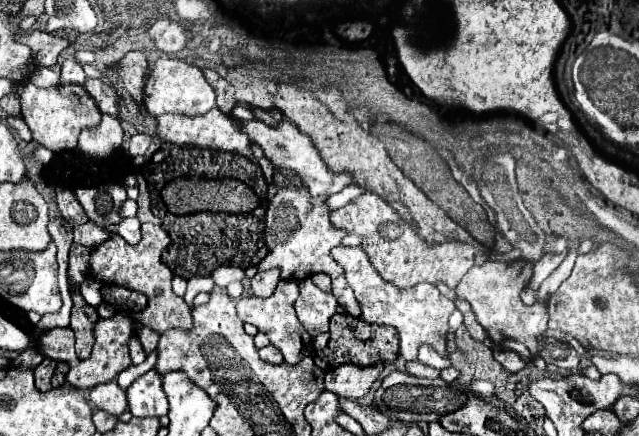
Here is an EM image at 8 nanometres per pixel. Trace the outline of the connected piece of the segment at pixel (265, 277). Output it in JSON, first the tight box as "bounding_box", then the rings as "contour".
{"bounding_box":[252,269,280,297],"contour":[[[278,269],[256,273],[252,277],[252,295],[254,297],[270,297],[274,293],[274,287],[278,281],[280,281]]]}

